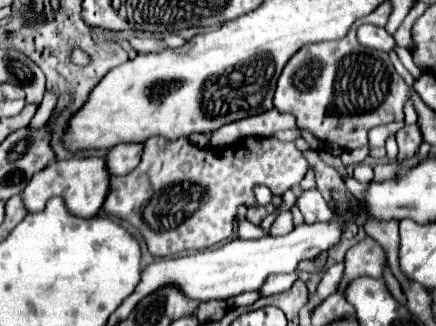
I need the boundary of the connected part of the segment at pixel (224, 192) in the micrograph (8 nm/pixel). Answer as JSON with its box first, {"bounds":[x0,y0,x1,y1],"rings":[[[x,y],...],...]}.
{"bounds":[103,136,307,256],"rings":[[[151,136],[151,140],[145,142],[145,152],[139,166],[125,176],[111,178],[111,192],[103,204],[103,212],[129,222],[145,238],[147,248],[153,256],[171,256],[185,250],[205,250],[219,242],[225,242],[231,236],[233,220],[237,216],[239,206],[257,206],[253,194],[255,186],[265,184],[275,196],[283,196],[287,188],[303,180],[307,168],[307,160],[293,142],[281,142],[273,136],[249,136],[223,150],[199,148],[191,144],[185,136],[181,136],[179,140]]]}

